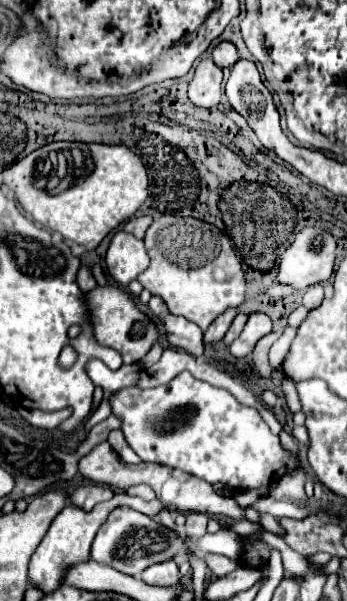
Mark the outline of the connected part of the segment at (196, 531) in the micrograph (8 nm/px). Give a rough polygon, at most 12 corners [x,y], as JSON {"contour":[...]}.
{"contour":[[186,515],[186,535],[200,539],[206,533],[208,515]]}

